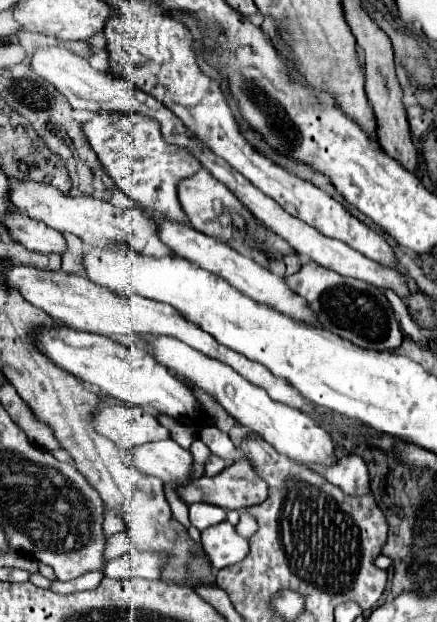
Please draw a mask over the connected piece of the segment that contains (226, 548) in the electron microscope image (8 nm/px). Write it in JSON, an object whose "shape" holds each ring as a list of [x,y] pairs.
{"shape":[[[227,520],[203,530],[201,542],[215,570],[241,562],[249,552],[249,542],[239,536],[235,526],[231,526]]]}

